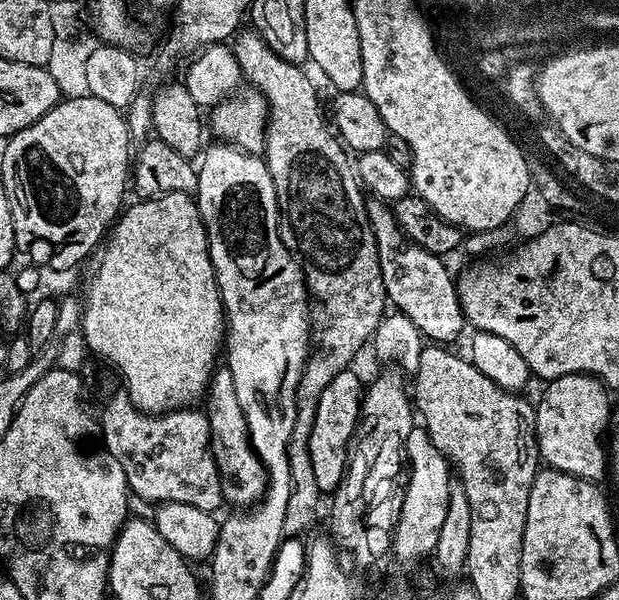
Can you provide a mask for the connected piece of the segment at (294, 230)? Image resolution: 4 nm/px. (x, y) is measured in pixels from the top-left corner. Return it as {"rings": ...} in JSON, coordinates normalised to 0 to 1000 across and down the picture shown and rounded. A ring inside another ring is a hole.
{"rings":[[[397,48],[376,65],[375,82],[391,115],[393,132],[409,140],[430,162],[433,202],[426,268],[446,313],[452,400],[486,437],[494,480],[511,512],[504,523],[504,575],[478,653],[478,707],[472,713],[472,733],[465,740],[472,820],[465,827],[465,853],[459,853],[459,892],[472,893],[498,882],[514,863],[517,818],[511,807],[511,787],[504,780],[504,760],[498,753],[498,733],[504,707],[511,700],[517,660],[523,647],[530,647],[536,627],[567,615],[565,602],[583,587],[585,575],[590,578],[603,565],[609,543],[625,522],[627,498],[620,467],[614,460],[607,393],[601,393],[601,380],[595,373],[593,332],[588,328],[586,312],[569,275],[567,258],[556,248],[528,198],[527,203],[520,198],[520,180],[514,173],[517,157],[504,143],[502,125],[488,118],[489,112],[483,105],[446,93],[446,87],[439,87],[439,80],[426,73],[423,62],[409,48]]]}

